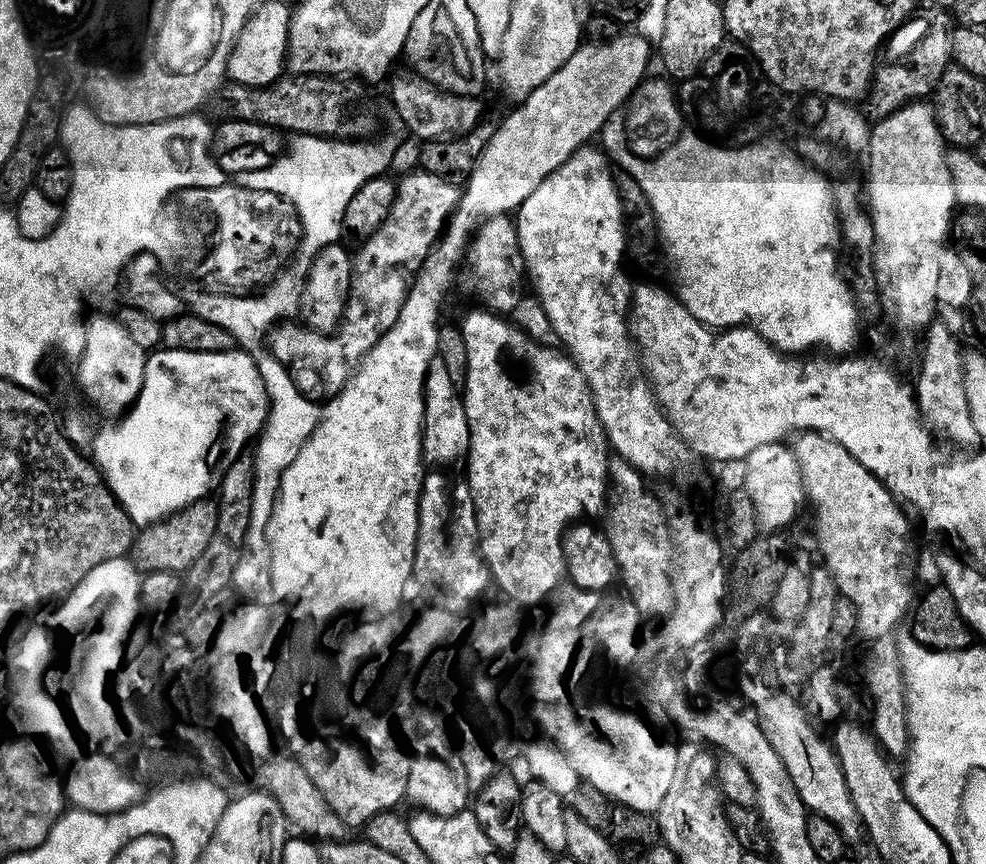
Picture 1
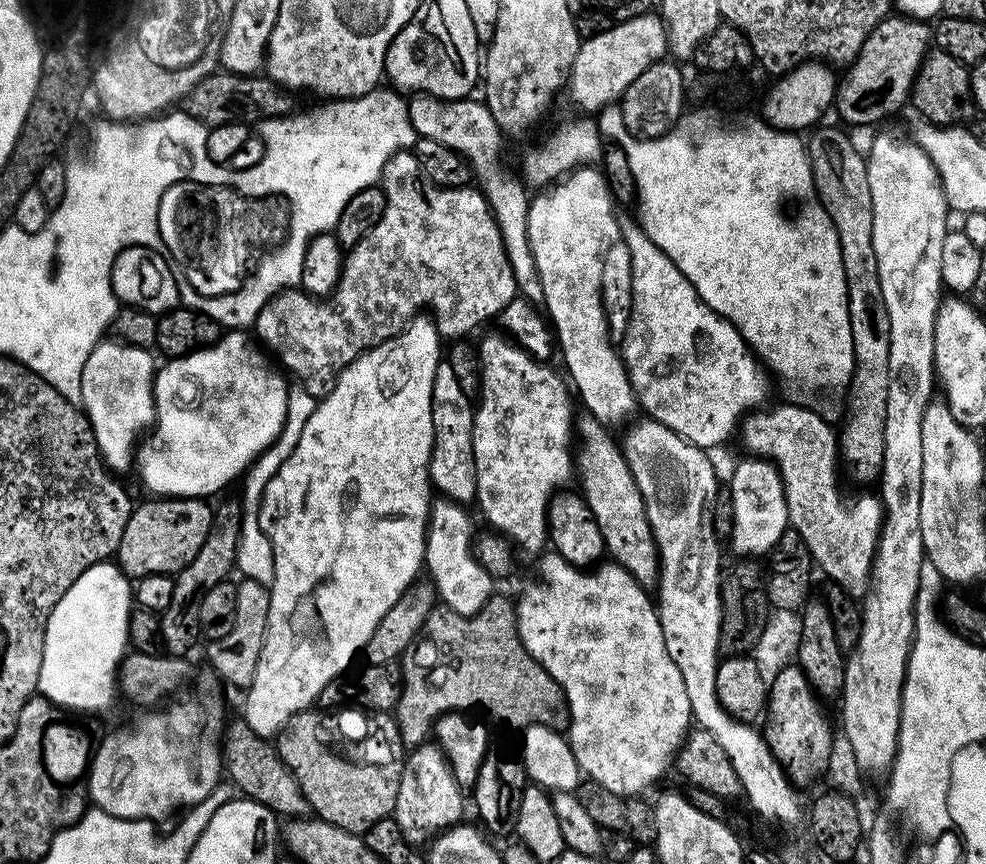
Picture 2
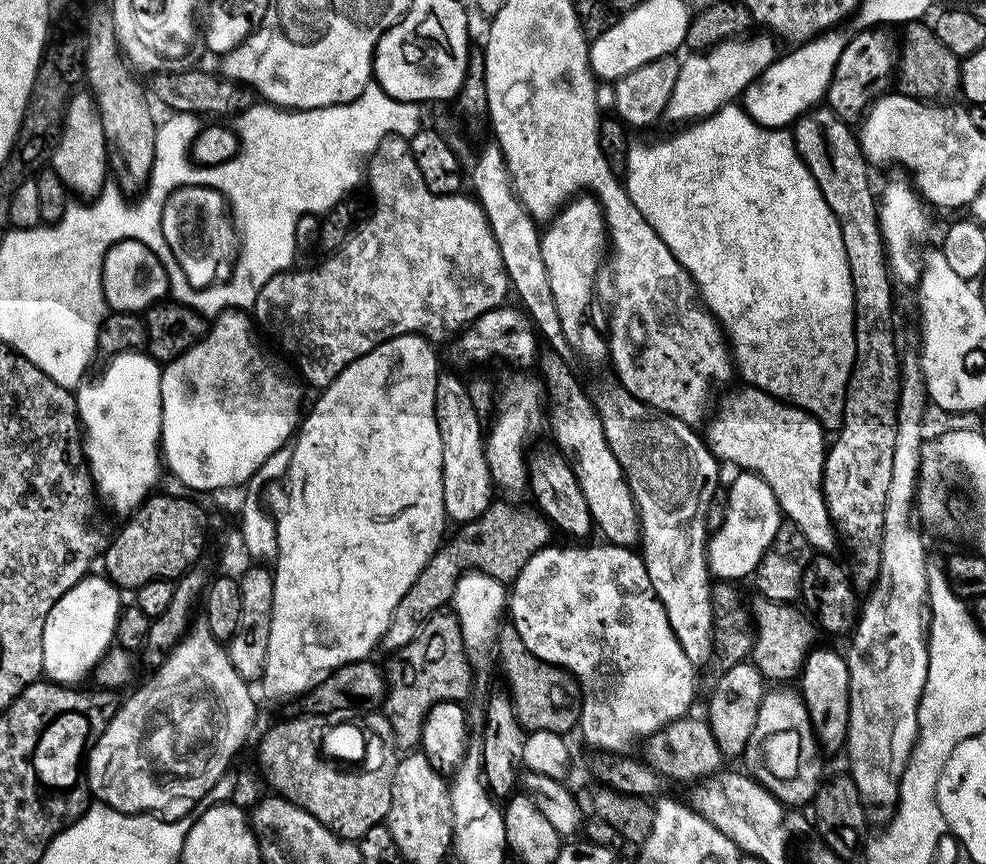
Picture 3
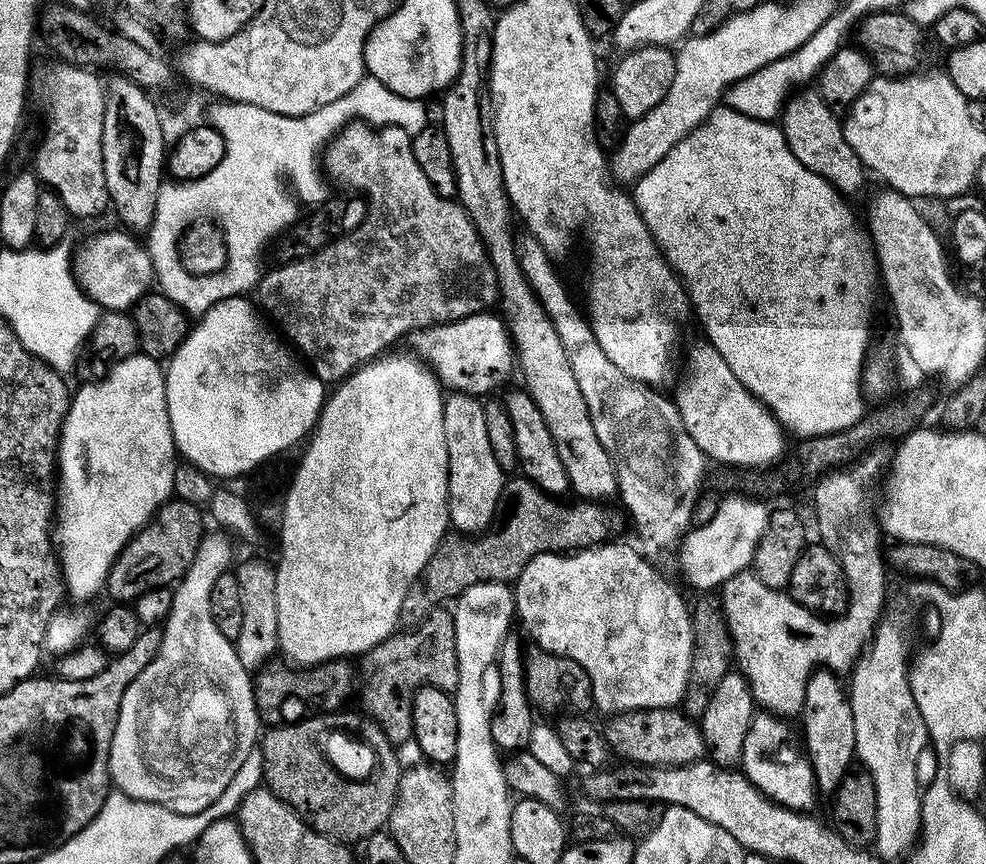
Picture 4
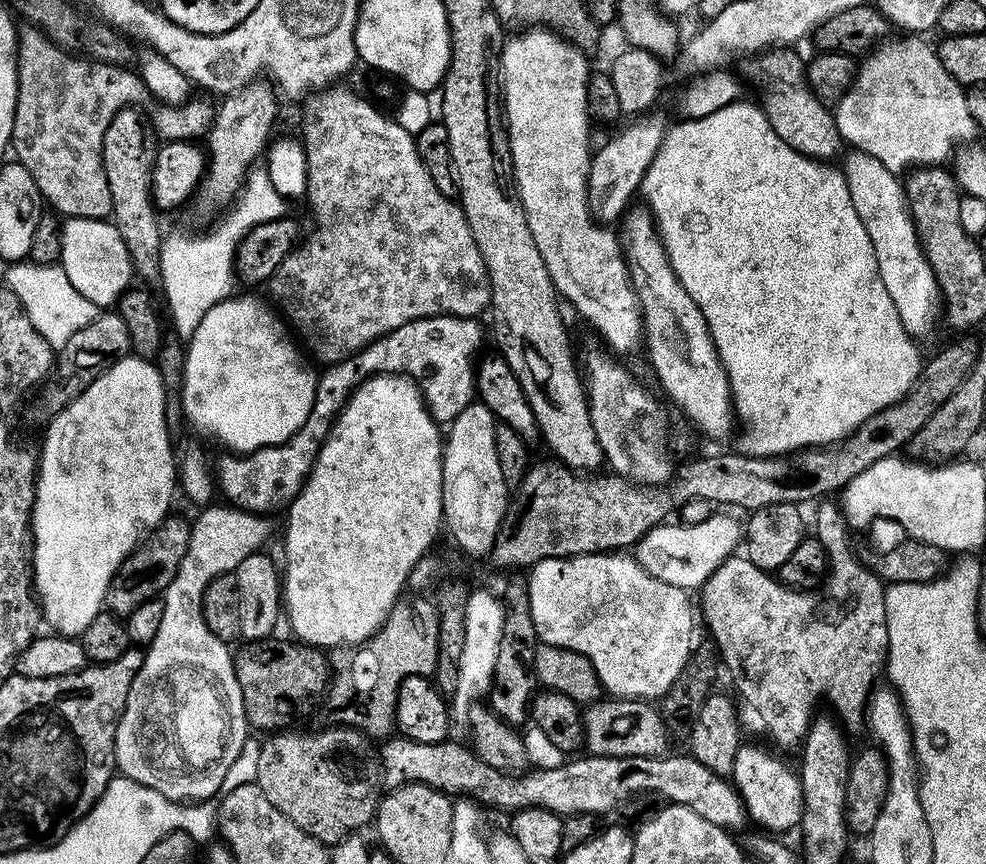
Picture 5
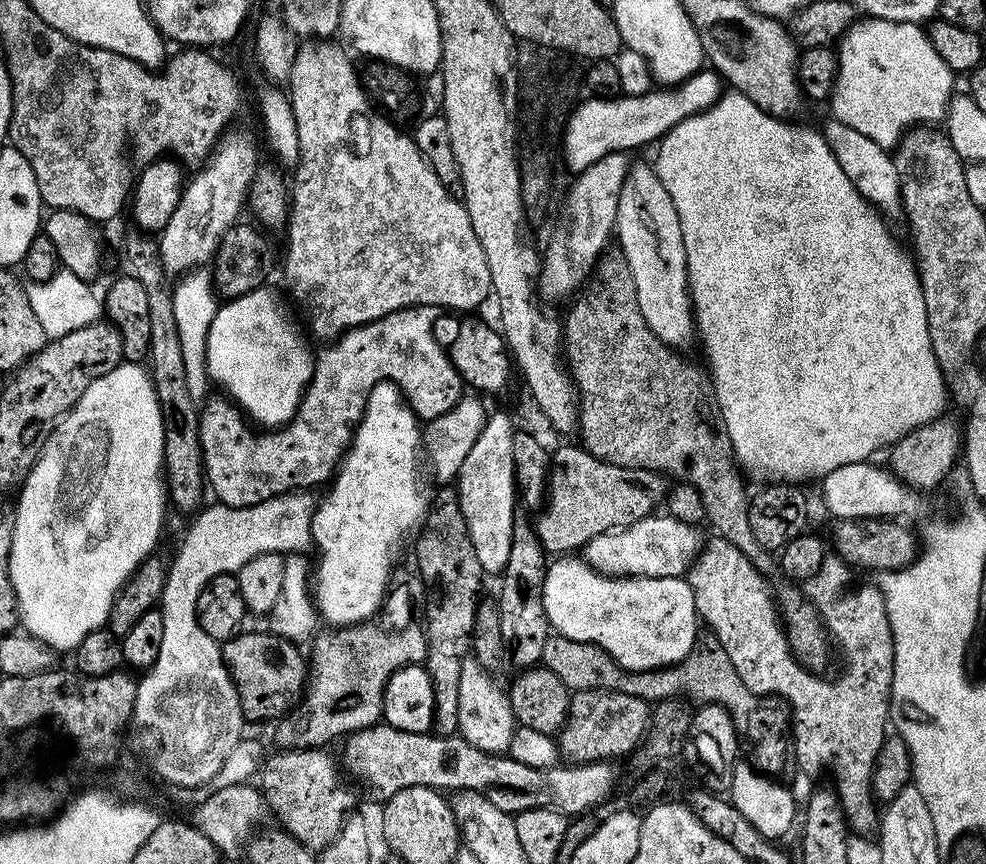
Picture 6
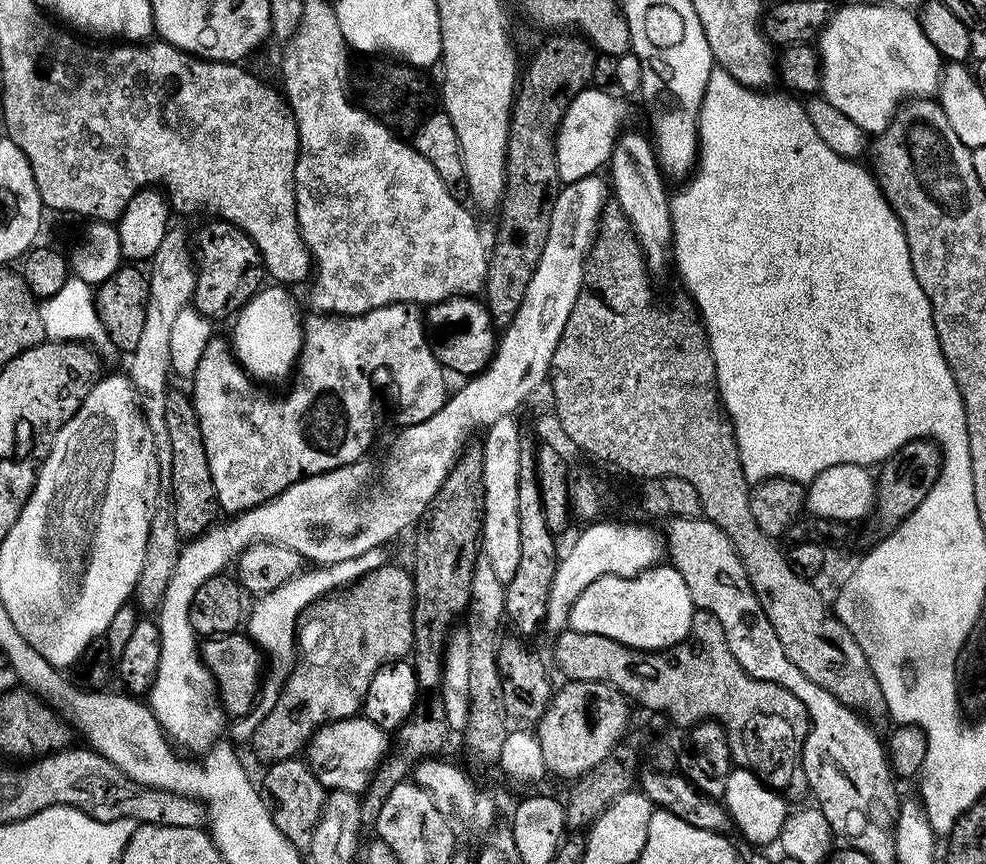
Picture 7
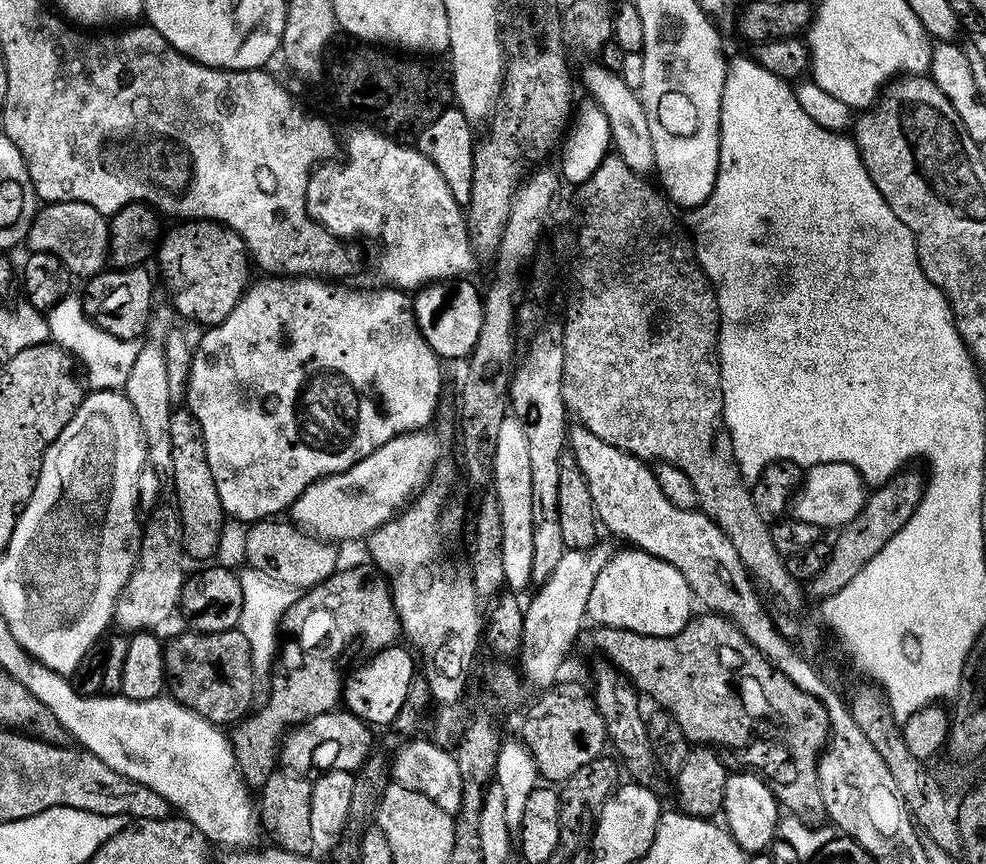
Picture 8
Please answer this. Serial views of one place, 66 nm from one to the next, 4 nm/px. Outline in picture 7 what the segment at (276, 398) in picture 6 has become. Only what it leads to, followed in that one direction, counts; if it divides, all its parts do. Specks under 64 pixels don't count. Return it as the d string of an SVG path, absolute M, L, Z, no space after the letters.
M284 286L261 287L258 293L235 313L236 325L230 335L230 347L241 367L257 381L284 380L293 375L304 345L304 325L300 308Z

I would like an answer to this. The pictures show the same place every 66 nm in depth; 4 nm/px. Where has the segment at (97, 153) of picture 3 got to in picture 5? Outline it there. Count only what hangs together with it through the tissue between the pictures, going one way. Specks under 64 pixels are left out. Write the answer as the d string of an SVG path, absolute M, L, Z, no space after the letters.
M24 26L19 29L16 37L16 65L18 66L18 98L16 99L16 113L12 123L12 138L10 141L11 151L16 151L15 159L26 170L30 170L30 178L34 178L34 186L38 186L43 203L48 204L49 209L55 210L61 217L67 218L77 216L78 218L94 218L95 220L105 219L111 213L111 194L109 183L106 178L106 170L103 168L103 139L106 136L107 127L111 120L119 111L129 106L143 105L146 89L143 79L131 67L119 64L106 64L103 60L94 60L86 56L81 56L74 52L68 52L64 48L57 46L54 41L33 26Z

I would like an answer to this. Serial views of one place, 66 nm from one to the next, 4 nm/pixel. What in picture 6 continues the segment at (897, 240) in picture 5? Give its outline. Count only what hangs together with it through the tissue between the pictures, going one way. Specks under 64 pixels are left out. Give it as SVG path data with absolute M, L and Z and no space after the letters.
M835 118L828 120L824 128L822 127L822 135L846 176L854 183L864 199L879 213L881 211L890 218L900 218L903 215L900 175L893 155L870 138L866 138L864 134L859 133L858 130L846 126L841 120Z

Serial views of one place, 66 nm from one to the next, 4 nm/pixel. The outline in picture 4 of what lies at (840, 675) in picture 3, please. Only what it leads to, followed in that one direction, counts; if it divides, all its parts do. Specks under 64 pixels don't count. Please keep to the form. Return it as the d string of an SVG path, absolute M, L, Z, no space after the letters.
M818 668L814 670L813 674L809 678L805 692L804 709L802 711L802 719L804 718L804 732L802 728L802 748L808 757L810 766L814 770L814 778L816 779L816 791L820 794L824 794L824 792L828 792L828 794L835 793L836 788L841 782L843 782L844 776L849 773L850 769L853 767L854 761L856 760L856 739L854 738L854 710L852 709L849 689L845 687L843 683L841 685L839 680L841 679L831 670L827 668Z

